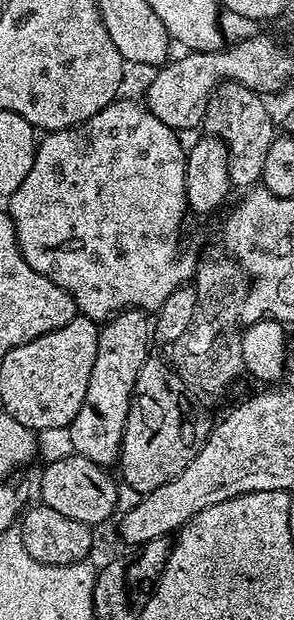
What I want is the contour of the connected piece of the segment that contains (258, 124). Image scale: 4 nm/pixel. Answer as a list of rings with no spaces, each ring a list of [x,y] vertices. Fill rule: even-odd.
[[[226,80],[210,95],[210,101],[206,103],[204,130],[207,135],[220,139],[228,148],[231,187],[250,188],[262,177],[264,156],[268,156],[268,148],[276,136],[266,102],[263,95],[249,90],[244,84]]]

